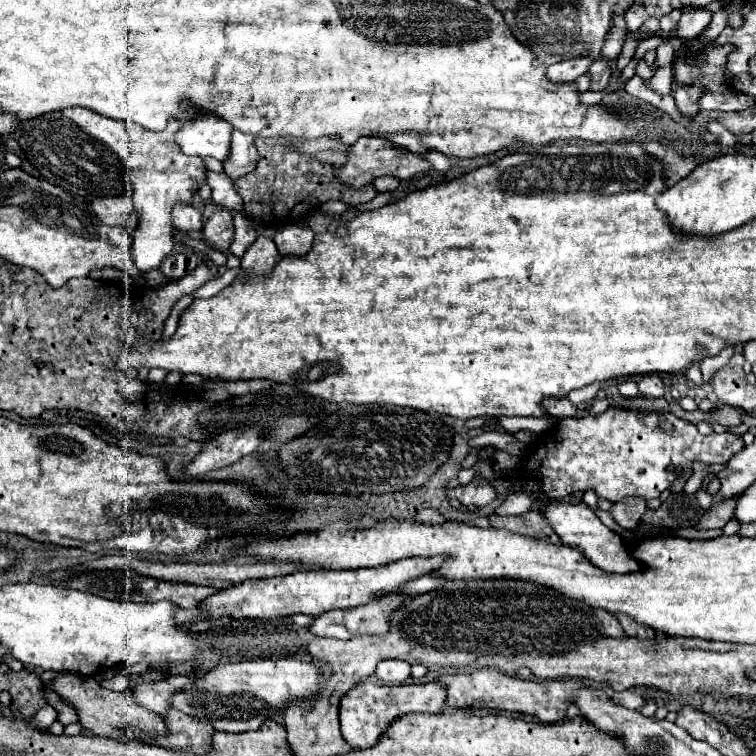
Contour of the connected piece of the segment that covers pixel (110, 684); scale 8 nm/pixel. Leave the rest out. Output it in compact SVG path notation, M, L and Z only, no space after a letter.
M118 673L112 679L104 679L99 684L106 689L112 689L112 691L126 691L126 687L128 687L128 675Z

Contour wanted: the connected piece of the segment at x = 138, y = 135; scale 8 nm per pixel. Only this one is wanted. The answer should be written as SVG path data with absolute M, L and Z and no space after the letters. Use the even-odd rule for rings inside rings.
M70 107L62 111L44 113L36 119L24 121L20 129L18 139L20 149L26 153L28 161L40 171L44 179L48 179L52 185L62 187L64 191L76 193L76 195L98 195L98 197L114 197L114 195L136 195L136 217L138 217L138 231L132 235L132 259L140 273L160 269L162 259L172 251L174 247L174 231L172 231L172 207L176 201L192 201L192 195L196 189L200 189L206 183L206 165L200 157L188 157L182 151L174 151L176 141L172 135L164 133L152 133L140 125L124 123L116 119L102 117L96 111L84 109L84 107Z

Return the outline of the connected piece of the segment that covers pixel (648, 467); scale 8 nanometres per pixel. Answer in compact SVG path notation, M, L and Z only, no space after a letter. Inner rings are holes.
M608 407L602 415L562 419L560 435L550 433L536 439L536 449L526 455L524 473L538 479L550 497L566 497L576 491L594 489L598 497L612 503L624 497L654 499L672 485L674 475L688 471L692 461L724 465L742 447L742 437L734 433L700 435L696 425L672 413L634 413ZM662 419L672 423L672 433L662 431Z

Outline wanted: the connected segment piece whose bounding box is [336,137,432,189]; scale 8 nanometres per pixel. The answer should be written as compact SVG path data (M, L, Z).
M362 137L360 141L350 145L348 161L338 167L336 179L340 183L344 183L344 185L352 185L352 187L358 189L358 187L364 187L364 185L372 183L378 177L392 175L392 177L398 177L400 181L406 181L406 179L412 179L414 175L428 173L428 171L432 171L432 165L424 157L414 155L414 153L410 153L410 151L406 151L402 147L396 147L390 141L378 139L378 137Z

